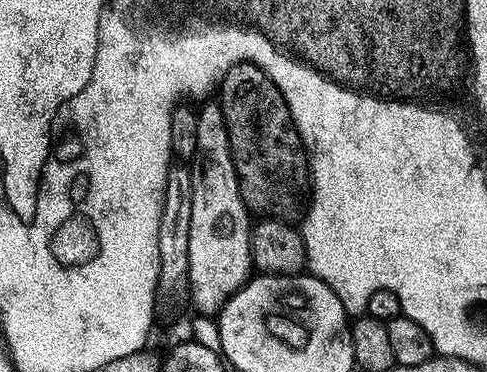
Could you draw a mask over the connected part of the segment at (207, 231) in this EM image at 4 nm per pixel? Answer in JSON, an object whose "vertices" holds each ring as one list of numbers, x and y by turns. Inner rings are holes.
{"vertices":[[215,101,199,107,196,116,198,144,196,154,190,160,192,172,192,195,194,208,190,208,190,272,188,273,188,294,190,302,196,305,195,313,200,316,216,316,224,305,243,288,253,273,252,264,252,226,250,211,240,195,240,177,236,175,234,160,228,143,224,114]]}

